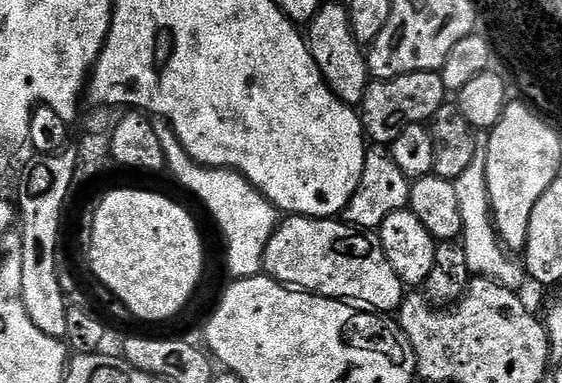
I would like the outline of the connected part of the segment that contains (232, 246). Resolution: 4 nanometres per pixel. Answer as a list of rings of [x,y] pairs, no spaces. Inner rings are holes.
[[[171,129],[160,130],[162,148],[168,157],[167,169],[176,173],[176,178],[212,213],[228,241],[228,270],[233,279],[254,278],[263,271],[264,253],[270,236],[278,225],[278,211],[255,186],[251,186],[235,170],[202,166],[195,162]]]

